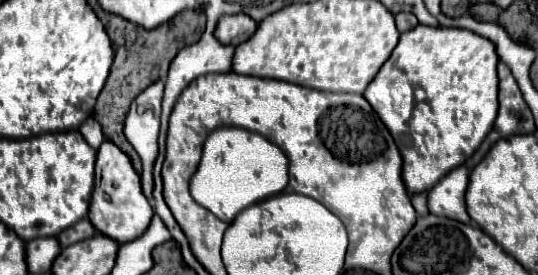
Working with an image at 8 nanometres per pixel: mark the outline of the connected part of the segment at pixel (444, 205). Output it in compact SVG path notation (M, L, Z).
M458 166L446 174L430 192L428 192L428 210L436 216L452 218L458 222L470 222L464 204L464 192L468 188L468 168Z

